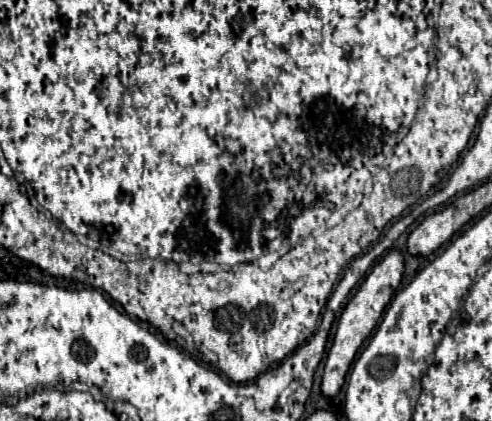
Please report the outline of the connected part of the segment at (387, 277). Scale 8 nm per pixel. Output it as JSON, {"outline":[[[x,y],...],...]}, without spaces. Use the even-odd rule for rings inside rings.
{"outline":[[[390,251],[386,257],[382,257],[374,269],[370,271],[370,275],[364,279],[364,283],[358,287],[358,291],[354,293],[354,297],[348,301],[348,305],[344,307],[340,321],[338,321],[338,329],[334,335],[334,343],[328,351],[326,357],[326,365],[324,365],[324,375],[322,375],[322,395],[324,397],[334,397],[340,393],[346,373],[350,369],[350,363],[356,357],[356,351],[362,347],[364,339],[372,333],[372,329],[378,325],[382,311],[388,306],[392,300],[394,291],[398,289],[402,280],[402,271],[404,271],[404,259],[398,251]]]}

